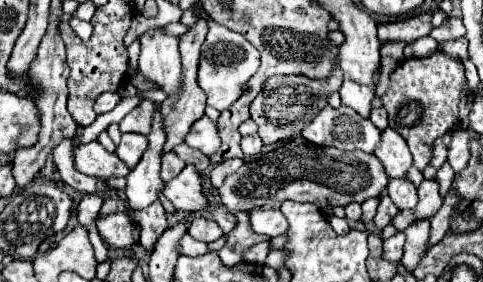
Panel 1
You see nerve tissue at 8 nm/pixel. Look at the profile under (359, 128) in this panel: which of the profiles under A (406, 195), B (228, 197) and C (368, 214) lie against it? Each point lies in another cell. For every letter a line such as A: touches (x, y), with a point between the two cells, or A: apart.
A: apart
B: touches (334, 146)
C: apart

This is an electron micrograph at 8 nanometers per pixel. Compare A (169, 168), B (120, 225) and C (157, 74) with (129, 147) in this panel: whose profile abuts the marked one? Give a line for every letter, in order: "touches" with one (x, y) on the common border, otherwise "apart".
A: apart
B: apart
C: apart

